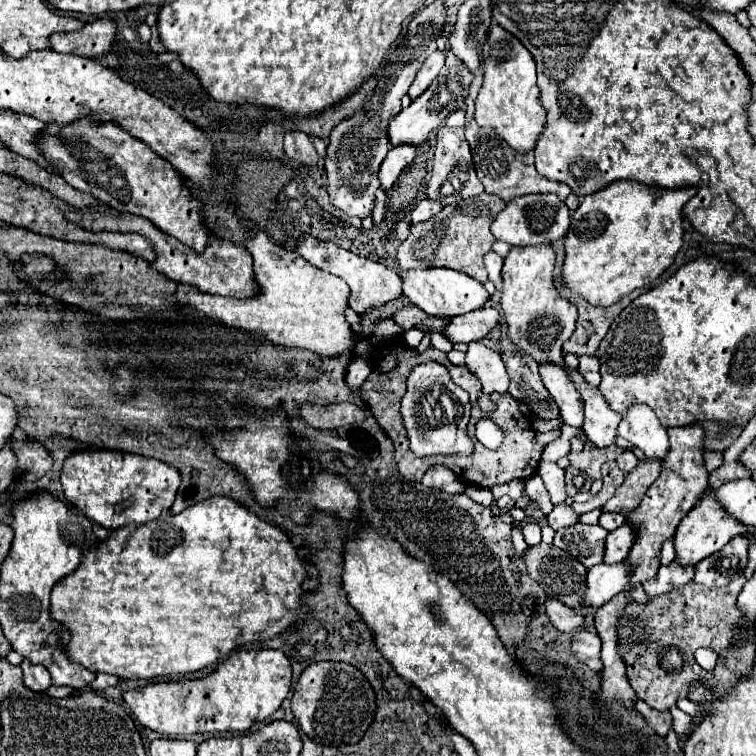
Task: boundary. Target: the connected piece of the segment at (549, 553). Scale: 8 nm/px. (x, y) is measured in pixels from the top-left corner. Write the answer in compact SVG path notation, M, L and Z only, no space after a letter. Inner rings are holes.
M552 544L530 546L524 552L528 574L544 588L552 598L558 598L570 608L580 608L580 596L584 594L586 568L570 554Z

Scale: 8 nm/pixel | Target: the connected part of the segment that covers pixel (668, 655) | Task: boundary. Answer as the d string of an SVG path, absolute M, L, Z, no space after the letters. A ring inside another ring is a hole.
M660 646L656 650L656 654L658 654L662 670L666 670L666 672L680 672L682 670L682 666L684 666L684 654L680 652L680 648Z

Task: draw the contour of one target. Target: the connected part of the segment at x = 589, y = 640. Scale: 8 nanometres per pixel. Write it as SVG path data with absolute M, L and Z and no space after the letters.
M578 630L574 636L572 636L572 644L570 644L570 650L572 654L584 662L590 670L598 672L598 668L602 666L602 660L600 660L600 638L594 634L594 632L588 632L588 630Z

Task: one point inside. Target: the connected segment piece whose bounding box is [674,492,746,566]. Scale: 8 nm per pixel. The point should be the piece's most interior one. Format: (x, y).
(705, 530)

